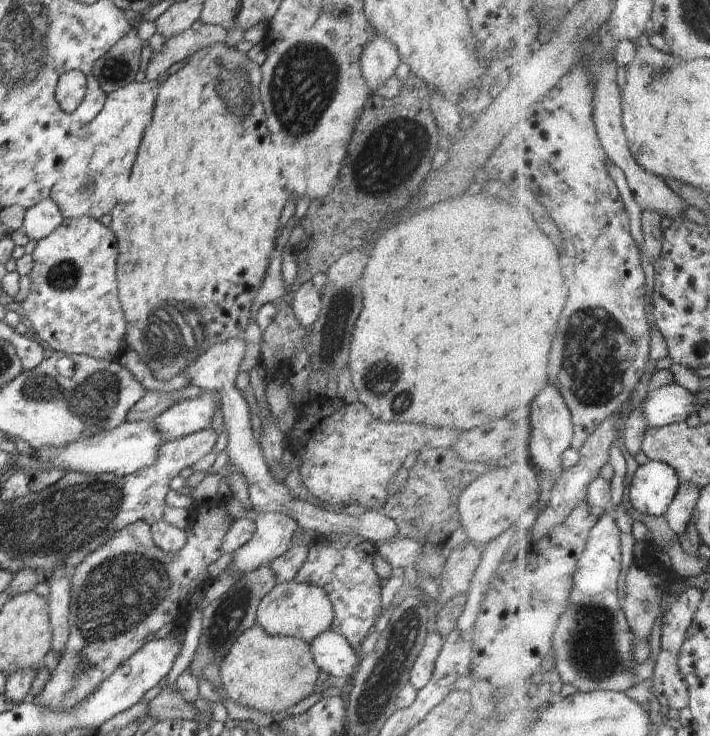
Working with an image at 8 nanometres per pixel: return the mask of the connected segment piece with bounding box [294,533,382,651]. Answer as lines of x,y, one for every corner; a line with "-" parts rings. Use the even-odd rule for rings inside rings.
334,533
317,538
308,547
307,559
294,581
316,584
323,588
334,611
334,620
328,630
341,634
350,646
358,651
360,644
370,632
381,624
382,580
372,565
377,554
375,544
354,533

